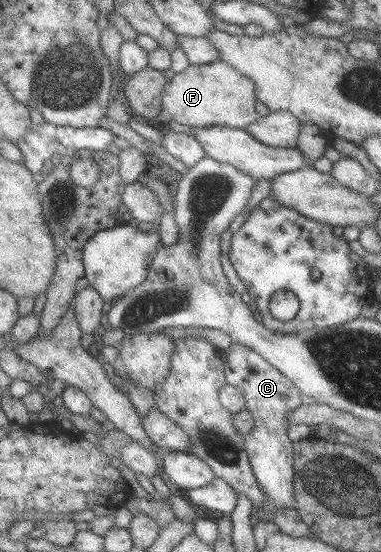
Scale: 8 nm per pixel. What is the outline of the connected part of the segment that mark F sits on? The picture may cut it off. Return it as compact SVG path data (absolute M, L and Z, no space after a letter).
M223 59L205 65L192 64L173 77L164 93L165 113L175 121L199 127L231 126L247 130L259 121L258 83Z

